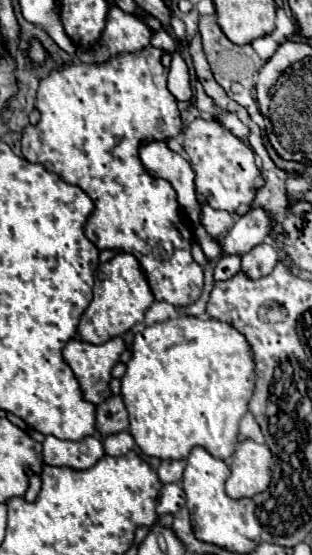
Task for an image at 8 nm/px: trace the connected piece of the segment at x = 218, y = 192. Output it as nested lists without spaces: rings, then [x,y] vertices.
[[[196,118],[184,130],[184,150],[196,174],[196,190],[214,210],[236,212],[242,204],[254,200],[256,190],[264,186],[264,178],[254,164],[254,152],[236,138],[222,122]]]

